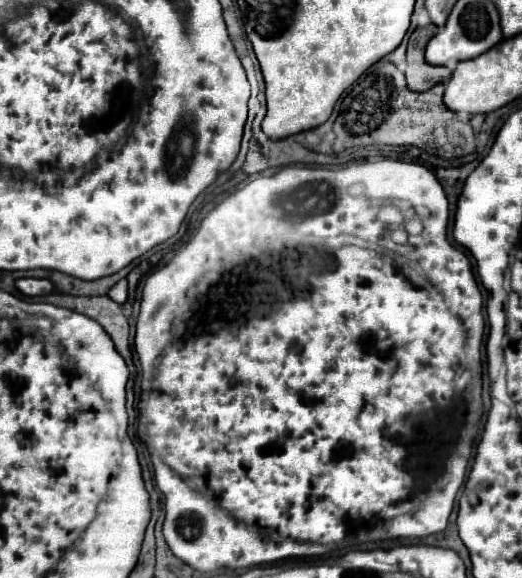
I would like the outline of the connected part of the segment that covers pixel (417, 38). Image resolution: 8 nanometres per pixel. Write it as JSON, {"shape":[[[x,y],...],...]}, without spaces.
{"shape":[[[431,23],[427,27],[417,27],[407,43],[407,63],[405,63],[405,77],[407,87],[411,91],[427,91],[437,83],[445,83],[451,79],[451,69],[447,67],[435,67],[425,63],[425,45],[429,39],[437,33],[437,27]]]}

